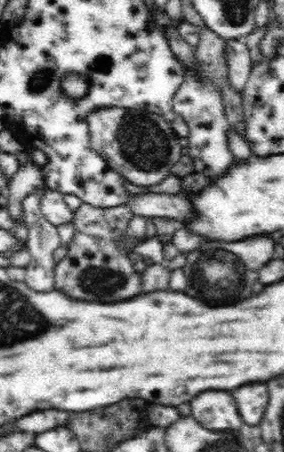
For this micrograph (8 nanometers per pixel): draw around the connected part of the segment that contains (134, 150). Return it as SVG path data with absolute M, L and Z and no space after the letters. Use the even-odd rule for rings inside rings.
M102 106L88 115L92 146L127 181L139 187L157 185L170 173L171 166L184 157L184 145L165 118L147 110L122 106Z

